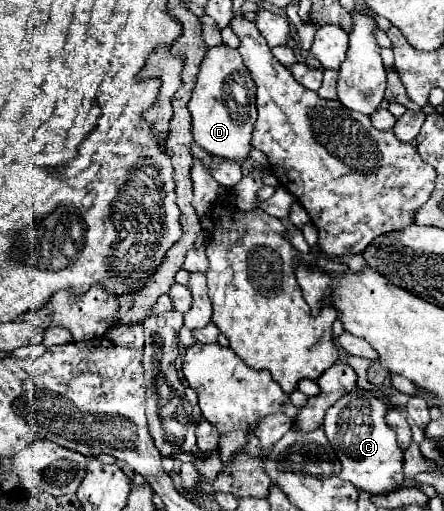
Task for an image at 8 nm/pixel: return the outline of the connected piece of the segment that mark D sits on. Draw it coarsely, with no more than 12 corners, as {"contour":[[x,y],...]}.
{"contour":[[209,48],[193,96],[195,142],[251,150],[257,84],[239,52]]}

